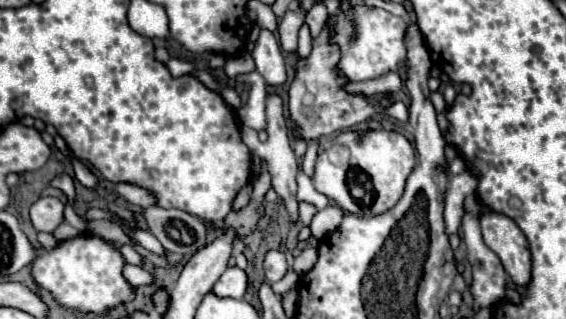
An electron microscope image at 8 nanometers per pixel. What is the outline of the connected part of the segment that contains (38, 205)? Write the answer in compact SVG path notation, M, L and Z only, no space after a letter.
M40 197L30 207L30 219L36 231L52 233L64 221L64 203L56 197Z

